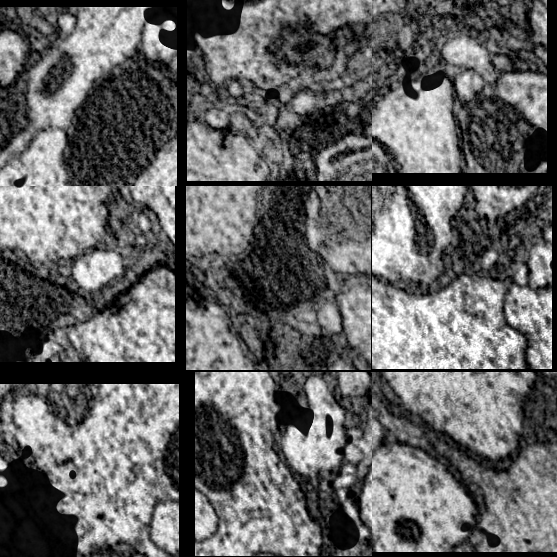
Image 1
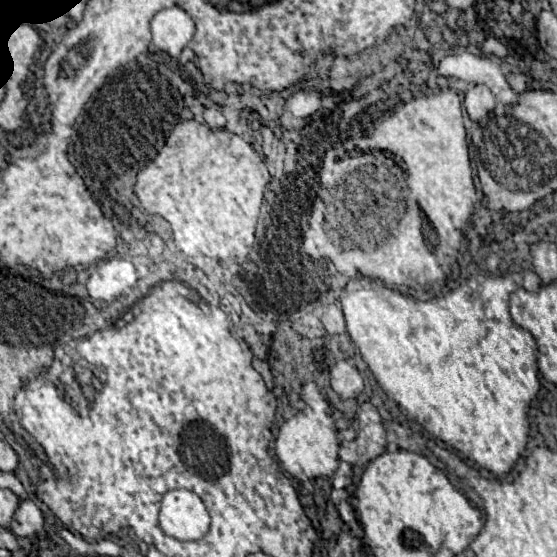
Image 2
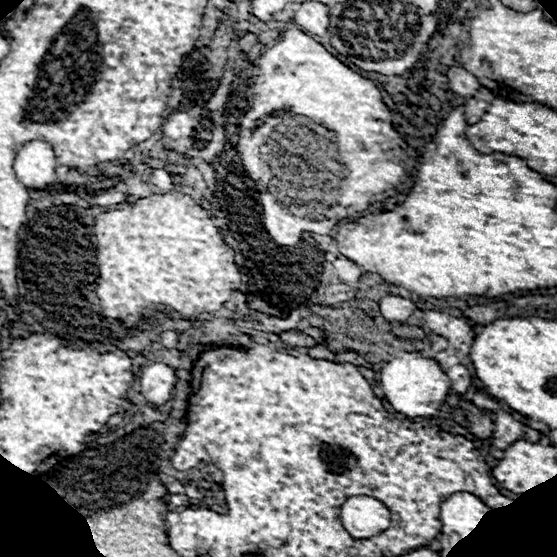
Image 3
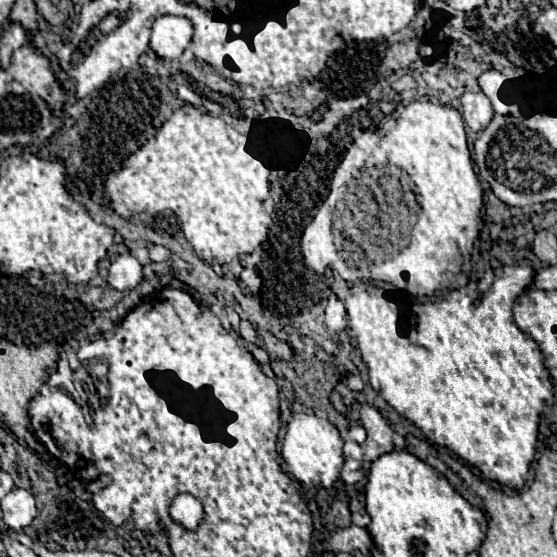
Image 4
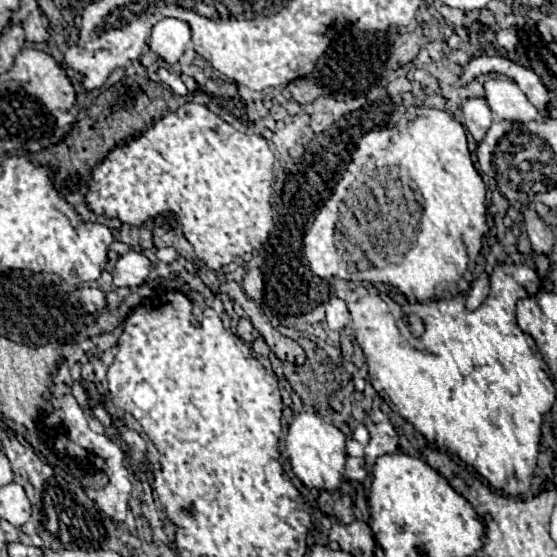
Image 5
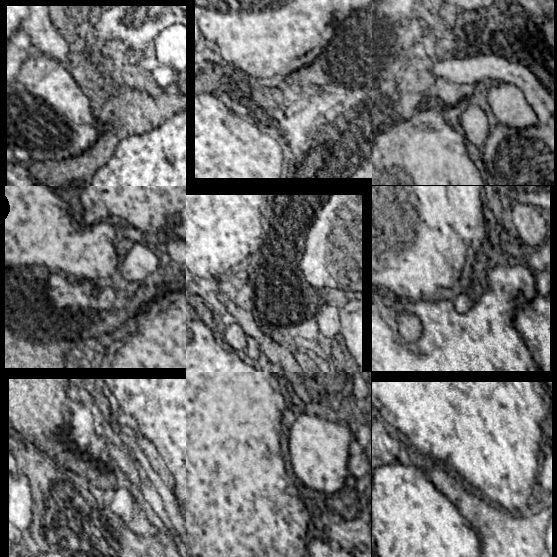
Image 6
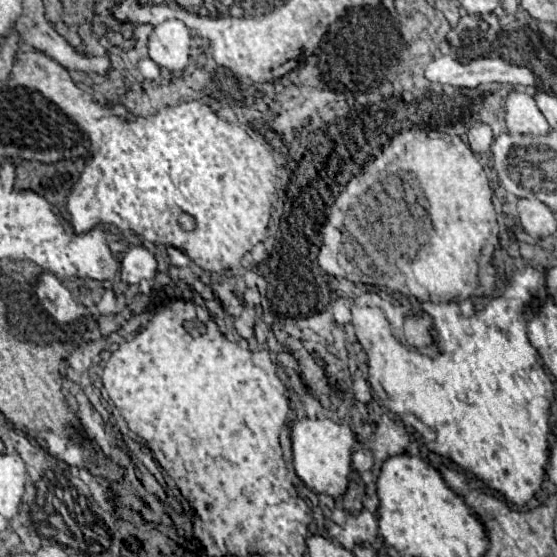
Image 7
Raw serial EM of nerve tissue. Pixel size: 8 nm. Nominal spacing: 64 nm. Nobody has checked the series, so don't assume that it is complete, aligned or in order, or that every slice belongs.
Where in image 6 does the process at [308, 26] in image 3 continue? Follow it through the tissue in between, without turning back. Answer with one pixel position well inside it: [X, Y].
[473, 122]

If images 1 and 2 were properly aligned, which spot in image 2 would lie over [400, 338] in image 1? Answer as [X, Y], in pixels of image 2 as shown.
[406, 341]

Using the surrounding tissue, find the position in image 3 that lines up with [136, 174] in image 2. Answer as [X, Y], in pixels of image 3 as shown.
[103, 295]

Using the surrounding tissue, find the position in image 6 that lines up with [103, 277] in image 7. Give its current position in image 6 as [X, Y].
[108, 274]

